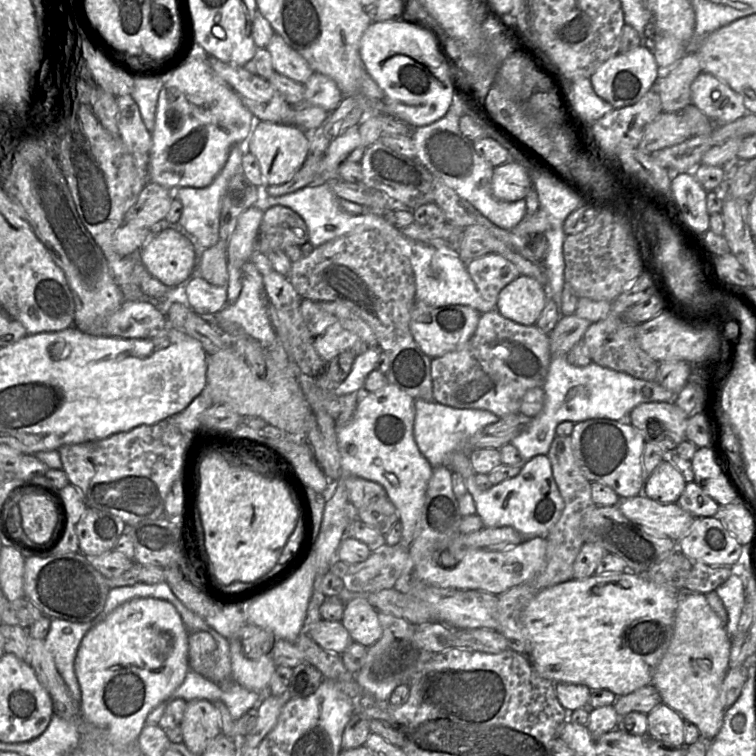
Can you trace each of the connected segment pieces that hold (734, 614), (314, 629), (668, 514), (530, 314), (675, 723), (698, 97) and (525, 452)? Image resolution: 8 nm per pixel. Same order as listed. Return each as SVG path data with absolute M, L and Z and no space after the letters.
M733 573L715 592L720 597L727 611L728 620L725 630L729 637L735 636L742 609L745 604L745 593L741 578Z
M321 619L311 626L310 637L323 649L337 654L343 653L349 644L353 642L348 630L341 621Z
M644 494L621 498L620 512L632 522L678 542L689 531L695 517L677 503L659 503Z
M520 275L499 293L497 311L522 325L534 325L547 302L545 288L536 279Z
M663 702L647 714L647 733L668 748L684 745L683 718Z
M701 72L691 84L691 103L715 125L725 125L747 111L742 98L723 81Z
M552 355L547 378L541 387L544 391L542 410L532 417L528 427L510 442L519 451L523 463L536 455L547 455L556 436L556 427L563 421L577 423L592 418L626 420L630 411L639 404L675 403L678 395L666 390L655 381L638 379L602 367L592 361L583 367L572 365L566 355Z

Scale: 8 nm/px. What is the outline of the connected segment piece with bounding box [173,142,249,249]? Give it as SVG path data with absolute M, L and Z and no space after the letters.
M243 142L234 148L224 167L212 183L204 188L182 187L173 191L173 197L178 199L183 206L183 211L179 220L179 224L191 235L193 235L198 243L206 248L210 248L217 244L219 240L221 199L230 179L242 167L242 158L248 151L248 142Z

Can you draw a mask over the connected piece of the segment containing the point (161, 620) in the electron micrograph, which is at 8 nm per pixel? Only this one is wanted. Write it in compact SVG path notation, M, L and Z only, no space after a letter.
M135 598L116 607L83 637L74 661L85 720L103 729L115 747L136 745L150 712L183 682L189 669L188 631L174 605L157 598Z

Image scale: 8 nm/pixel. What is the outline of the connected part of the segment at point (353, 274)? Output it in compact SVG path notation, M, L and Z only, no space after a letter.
M364 230L339 236L315 248L308 256L291 265L288 279L301 298L316 302L344 303L371 328L379 349L389 358L386 373L388 382L414 399L427 402L433 399L431 360L419 347L410 331L411 309L416 301L415 278L409 259L397 245L376 230Z

